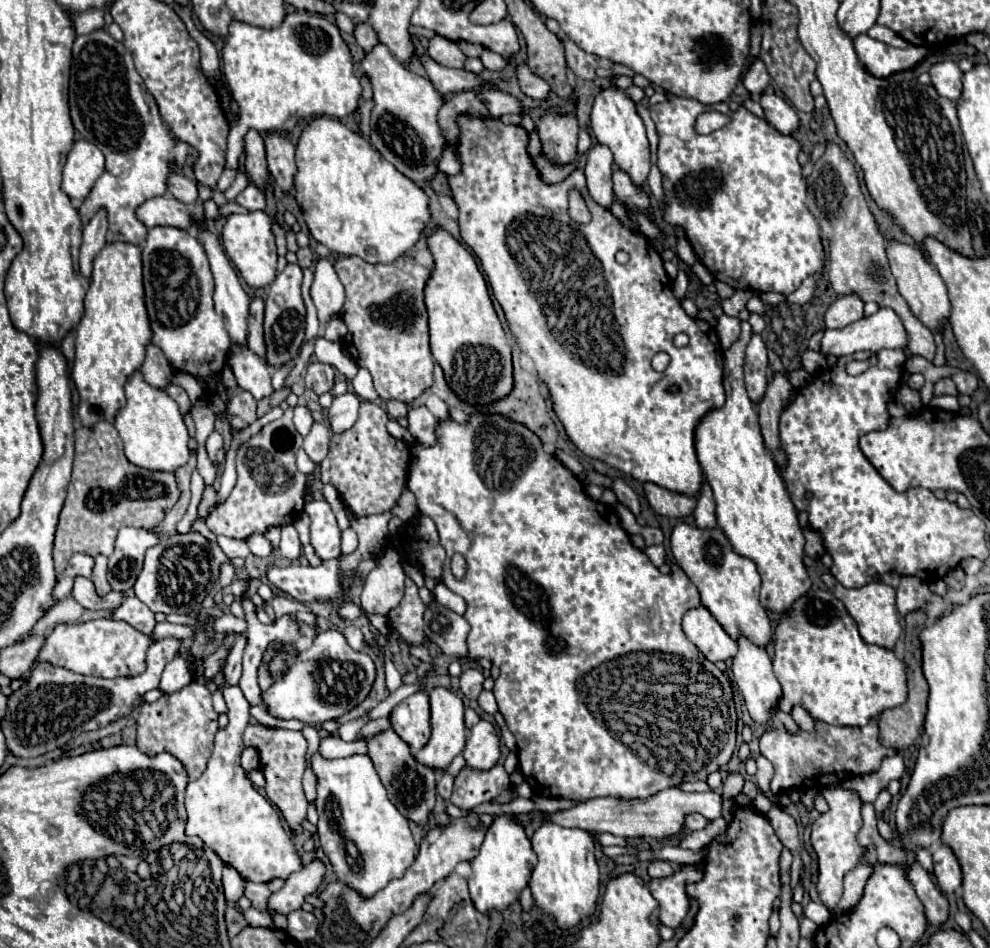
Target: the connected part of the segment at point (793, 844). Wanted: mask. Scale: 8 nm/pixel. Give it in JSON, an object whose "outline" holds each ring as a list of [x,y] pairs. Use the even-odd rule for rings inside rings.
{"outline":[[[773,806],[766,814],[775,830],[777,837],[785,848],[787,848],[793,855],[793,862],[791,865],[791,891],[795,889],[800,878],[801,861],[801,842],[798,834],[798,827],[795,819],[789,814],[785,813],[780,806]]]}

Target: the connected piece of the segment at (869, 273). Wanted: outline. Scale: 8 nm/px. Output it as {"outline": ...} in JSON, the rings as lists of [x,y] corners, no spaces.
{"outline":[[[828,145],[826,153],[818,159],[808,177],[808,197],[806,205],[810,213],[816,217],[822,235],[830,241],[830,283],[838,295],[858,295],[864,303],[874,301],[878,307],[890,307],[902,319],[908,345],[906,349],[912,355],[920,355],[932,361],[936,345],[934,333],[926,329],[908,309],[906,301],[898,293],[896,279],[890,271],[886,257],[886,239],[878,231],[878,225],[866,205],[866,199],[860,191],[858,175],[854,165],[844,157],[838,145]]]}

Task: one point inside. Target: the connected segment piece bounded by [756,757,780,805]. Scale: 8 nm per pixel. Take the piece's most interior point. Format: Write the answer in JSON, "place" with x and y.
{"place":[765,770]}

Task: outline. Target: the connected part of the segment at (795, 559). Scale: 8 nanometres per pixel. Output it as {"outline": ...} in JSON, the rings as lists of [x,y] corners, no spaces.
{"outline":[[[744,321],[740,337],[724,351],[726,401],[724,401],[722,407],[710,409],[700,419],[700,423],[696,425],[696,433],[694,433],[694,445],[696,445],[696,455],[698,455],[698,463],[702,467],[702,473],[706,475],[706,481],[710,483],[710,487],[714,491],[718,527],[724,531],[724,535],[728,537],[732,549],[738,555],[748,557],[750,561],[756,563],[758,573],[762,577],[760,603],[766,609],[772,609],[772,611],[782,615],[782,613],[788,613],[790,605],[810,589],[810,579],[808,579],[806,567],[802,563],[802,557],[804,557],[804,535],[802,535],[800,525],[798,525],[796,509],[794,509],[794,505],[790,501],[790,495],[788,495],[788,491],[784,487],[784,481],[782,481],[782,477],[778,473],[774,457],[764,447],[764,439],[762,439],[760,425],[758,425],[758,413],[754,409],[754,403],[748,399],[746,387],[744,387],[742,365],[744,365],[744,349],[746,349],[750,337],[752,337],[750,325]]]}

